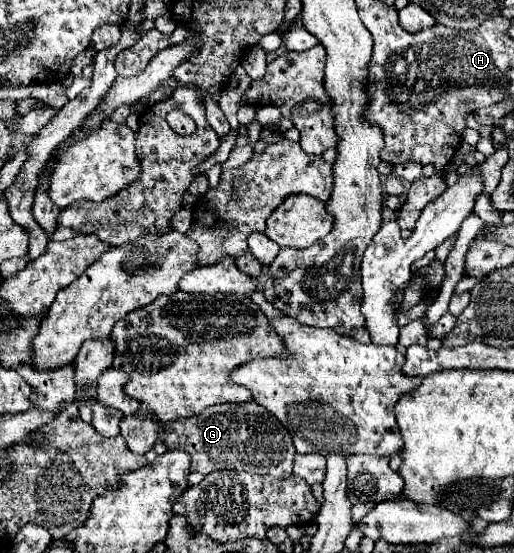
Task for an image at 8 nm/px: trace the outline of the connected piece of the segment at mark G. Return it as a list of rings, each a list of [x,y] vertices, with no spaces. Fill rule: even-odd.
[[[257,402],[215,404],[207,406],[203,414],[163,424],[163,442],[167,450],[183,450],[191,456],[191,472],[209,474],[215,470],[245,470],[267,474],[273,478],[287,478],[293,472],[295,448],[291,434]]]

